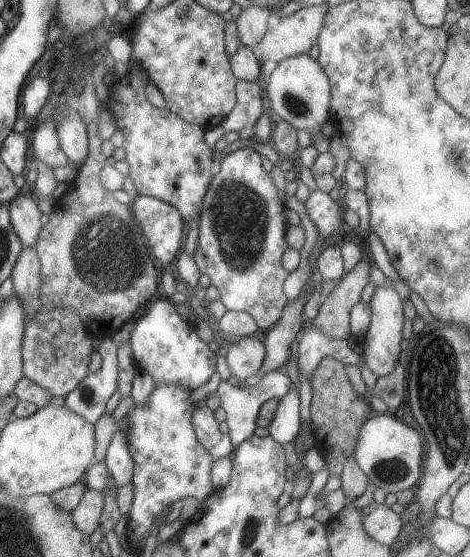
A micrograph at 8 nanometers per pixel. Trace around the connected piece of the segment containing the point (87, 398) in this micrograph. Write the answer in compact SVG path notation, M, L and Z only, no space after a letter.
M111 337L101 338L98 351L102 364L95 372L88 372L64 397L64 404L77 415L94 424L105 411L107 399L113 395L118 382L116 343Z

